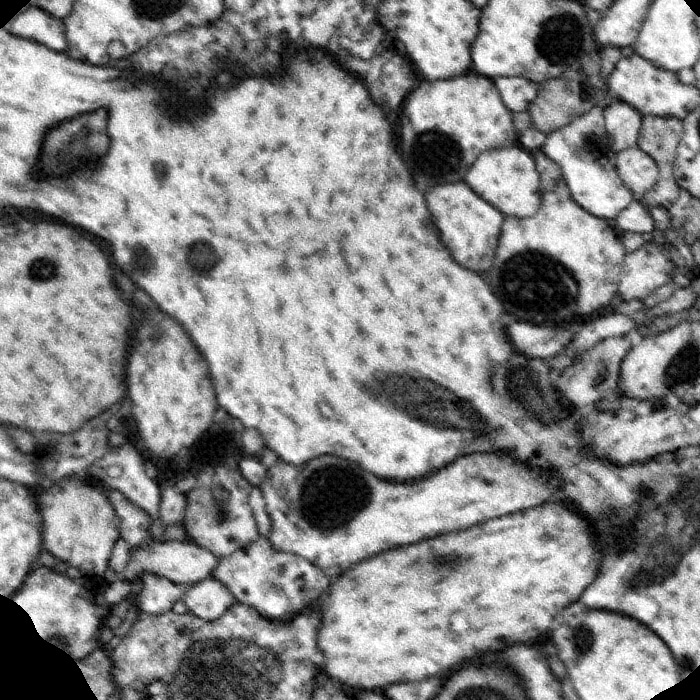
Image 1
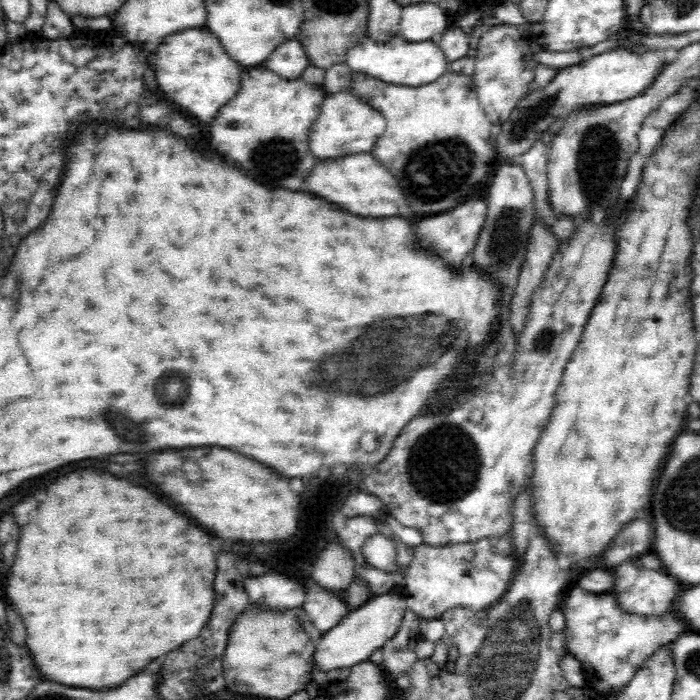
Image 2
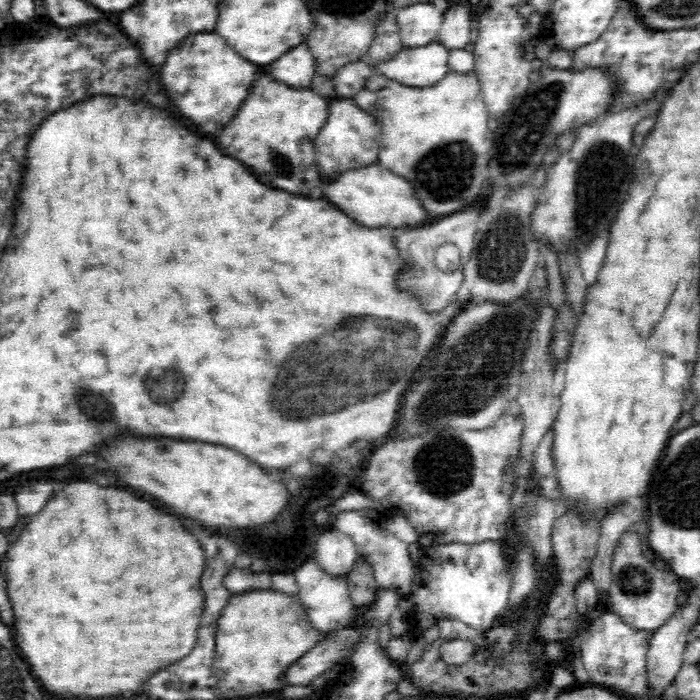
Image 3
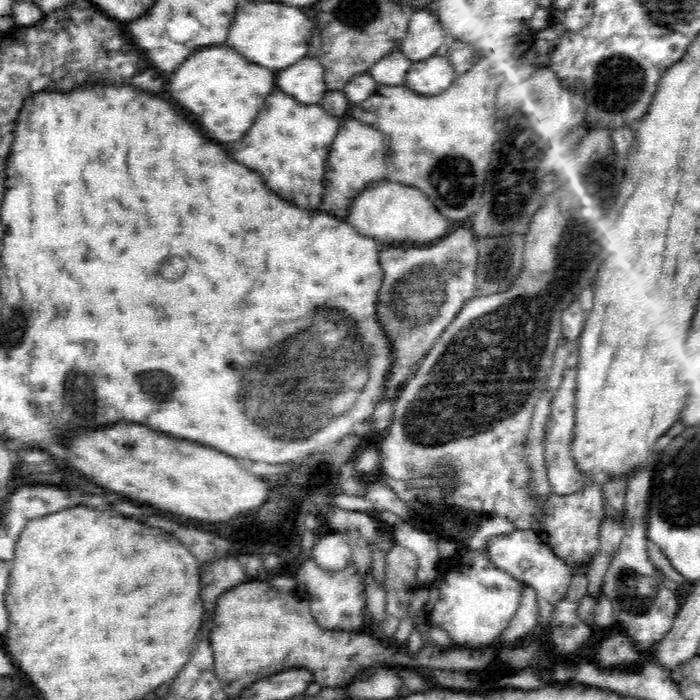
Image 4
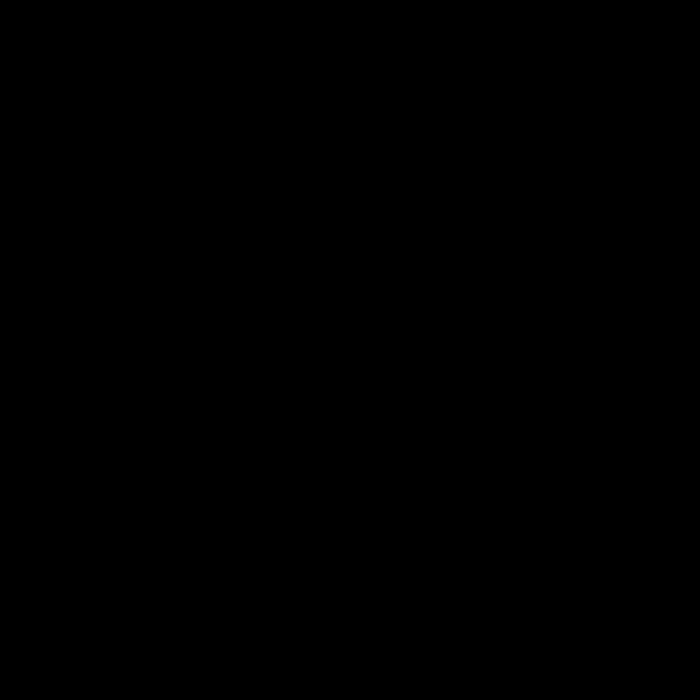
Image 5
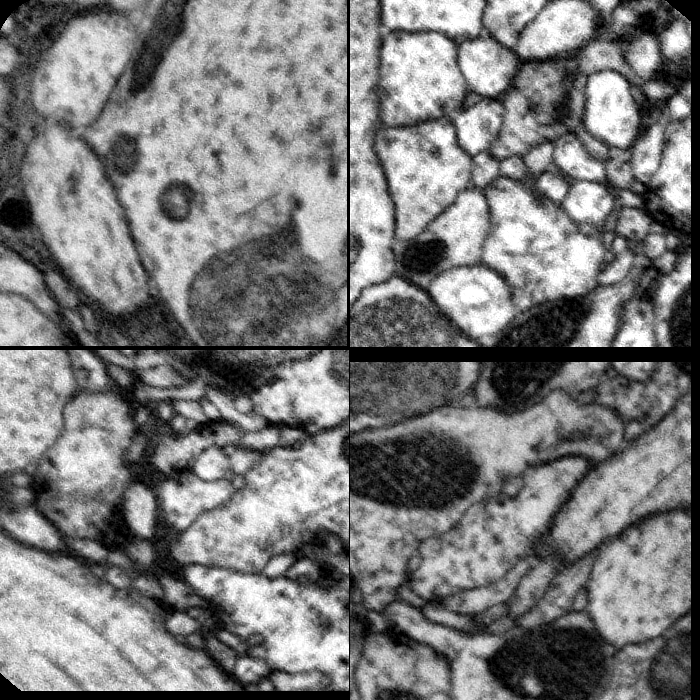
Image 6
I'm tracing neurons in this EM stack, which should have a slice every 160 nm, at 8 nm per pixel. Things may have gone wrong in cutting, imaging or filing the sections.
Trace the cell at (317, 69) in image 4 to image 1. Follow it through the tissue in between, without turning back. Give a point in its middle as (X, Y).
(518, 93)

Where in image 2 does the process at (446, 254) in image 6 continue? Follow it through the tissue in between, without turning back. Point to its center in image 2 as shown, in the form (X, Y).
(344, 126)

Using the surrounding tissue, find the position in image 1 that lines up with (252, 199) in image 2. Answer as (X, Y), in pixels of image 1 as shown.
(390, 174)

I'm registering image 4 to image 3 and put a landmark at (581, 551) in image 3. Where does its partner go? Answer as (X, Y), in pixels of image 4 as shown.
(584, 557)

